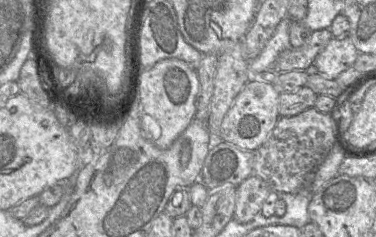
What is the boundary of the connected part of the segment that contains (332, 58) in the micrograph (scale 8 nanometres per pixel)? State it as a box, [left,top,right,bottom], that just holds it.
[313,36,359,79]

